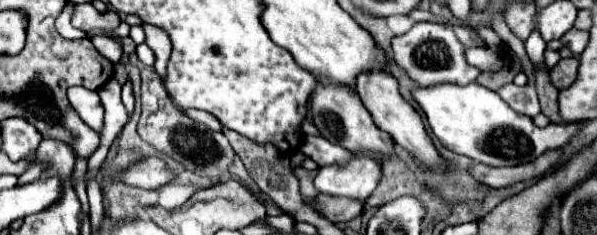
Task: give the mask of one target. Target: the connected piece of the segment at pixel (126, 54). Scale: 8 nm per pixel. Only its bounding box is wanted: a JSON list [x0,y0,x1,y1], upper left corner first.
[111,37,136,64]

